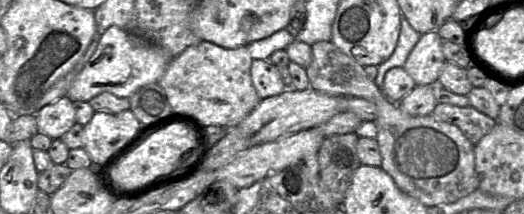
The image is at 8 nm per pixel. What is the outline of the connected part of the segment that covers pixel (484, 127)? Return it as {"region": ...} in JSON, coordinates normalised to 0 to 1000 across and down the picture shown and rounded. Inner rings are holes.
{"region":[[[836,481],[823,537],[840,565],[872,589],[903,678],[908,678],[948,575],[948,556],[929,542],[897,491],[876,500]]]}

